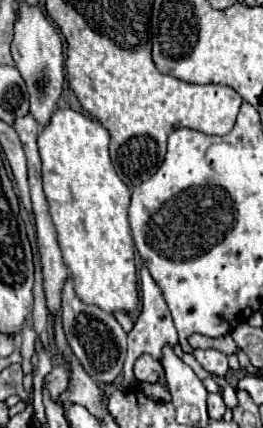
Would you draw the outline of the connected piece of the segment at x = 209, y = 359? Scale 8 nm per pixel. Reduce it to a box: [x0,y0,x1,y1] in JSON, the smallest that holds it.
[194,348,228,376]

